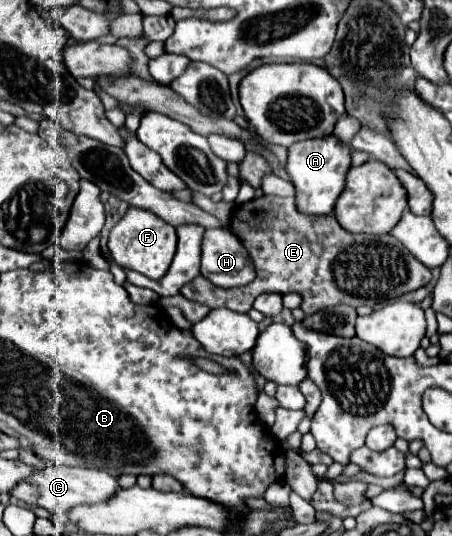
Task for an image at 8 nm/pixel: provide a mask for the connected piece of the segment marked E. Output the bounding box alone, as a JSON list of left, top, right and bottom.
[181,195,433,315]

